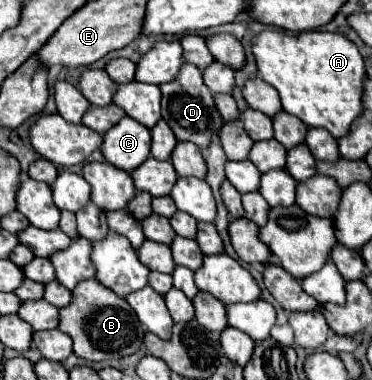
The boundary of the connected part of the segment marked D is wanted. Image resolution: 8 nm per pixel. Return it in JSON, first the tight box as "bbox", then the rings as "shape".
{"bbox":[159,63,223,149],"shape":[[[183,63],[179,75],[169,83],[159,85],[159,89],[161,89],[161,117],[171,125],[175,137],[179,141],[191,141],[201,149],[205,149],[209,141],[215,139],[217,131],[223,127],[223,119],[219,119],[219,111],[213,105],[211,91],[207,89],[207,85],[203,85],[201,71],[191,63]]]}

